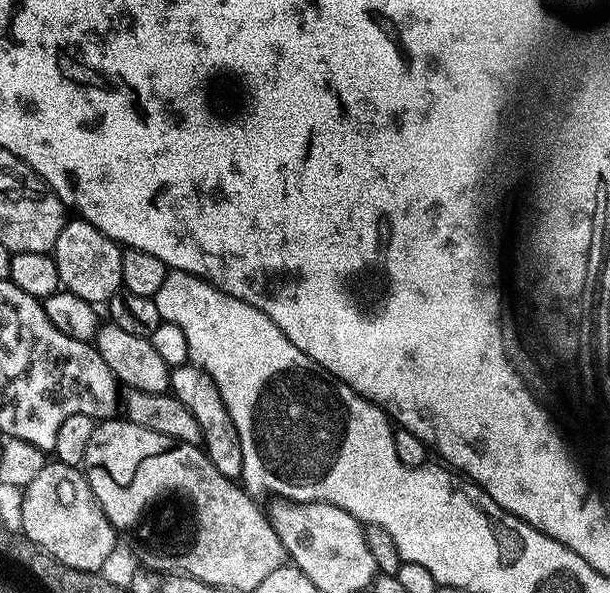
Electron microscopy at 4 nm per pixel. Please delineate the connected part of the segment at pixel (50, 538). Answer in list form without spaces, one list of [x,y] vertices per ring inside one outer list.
[[[58,460],[48,461],[33,476],[33,480],[22,491],[23,507],[19,510],[19,518],[23,521],[23,530],[27,533],[26,541],[39,548],[69,568],[99,572],[106,564],[107,557],[115,550],[115,537],[117,531],[108,521],[99,502],[93,496],[93,492],[87,483],[87,476],[82,469],[70,466]]]

